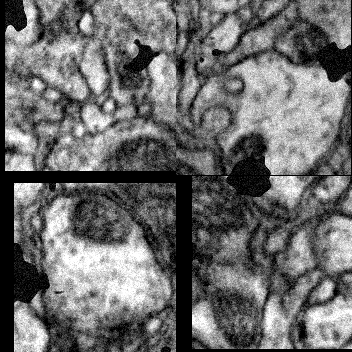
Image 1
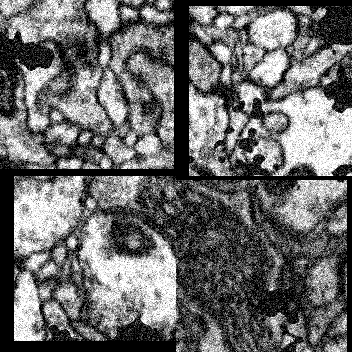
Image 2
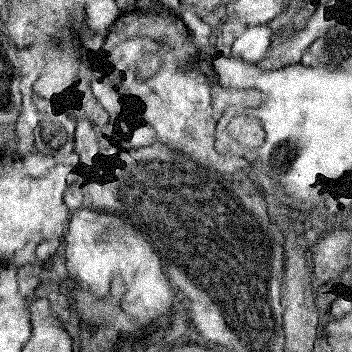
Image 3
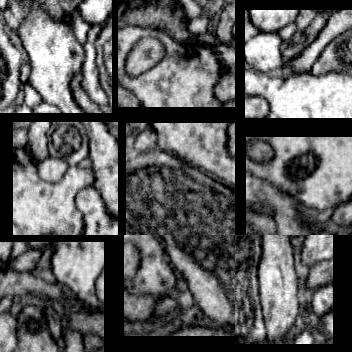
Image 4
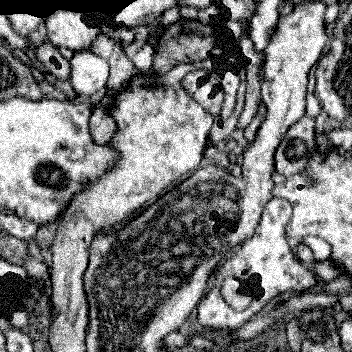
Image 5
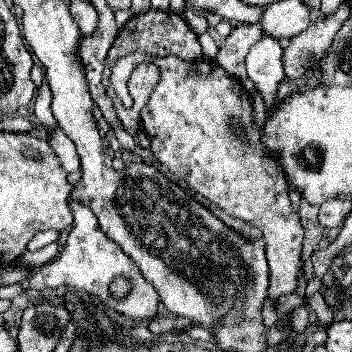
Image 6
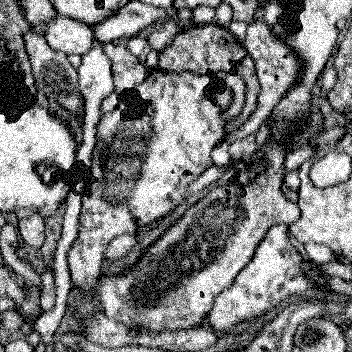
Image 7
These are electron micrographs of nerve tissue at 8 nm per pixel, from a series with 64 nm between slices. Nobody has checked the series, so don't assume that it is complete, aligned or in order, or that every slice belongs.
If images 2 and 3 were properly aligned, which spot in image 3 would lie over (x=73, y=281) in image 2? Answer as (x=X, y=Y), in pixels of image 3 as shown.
(x=56, y=279)

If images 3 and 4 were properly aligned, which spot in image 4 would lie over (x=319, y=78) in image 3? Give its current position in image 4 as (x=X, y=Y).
(x=329, y=87)

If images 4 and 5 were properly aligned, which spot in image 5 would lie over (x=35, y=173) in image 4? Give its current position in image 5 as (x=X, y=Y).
(x=330, y=181)

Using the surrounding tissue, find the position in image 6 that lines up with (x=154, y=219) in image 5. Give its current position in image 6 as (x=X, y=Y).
(x=200, y=211)

